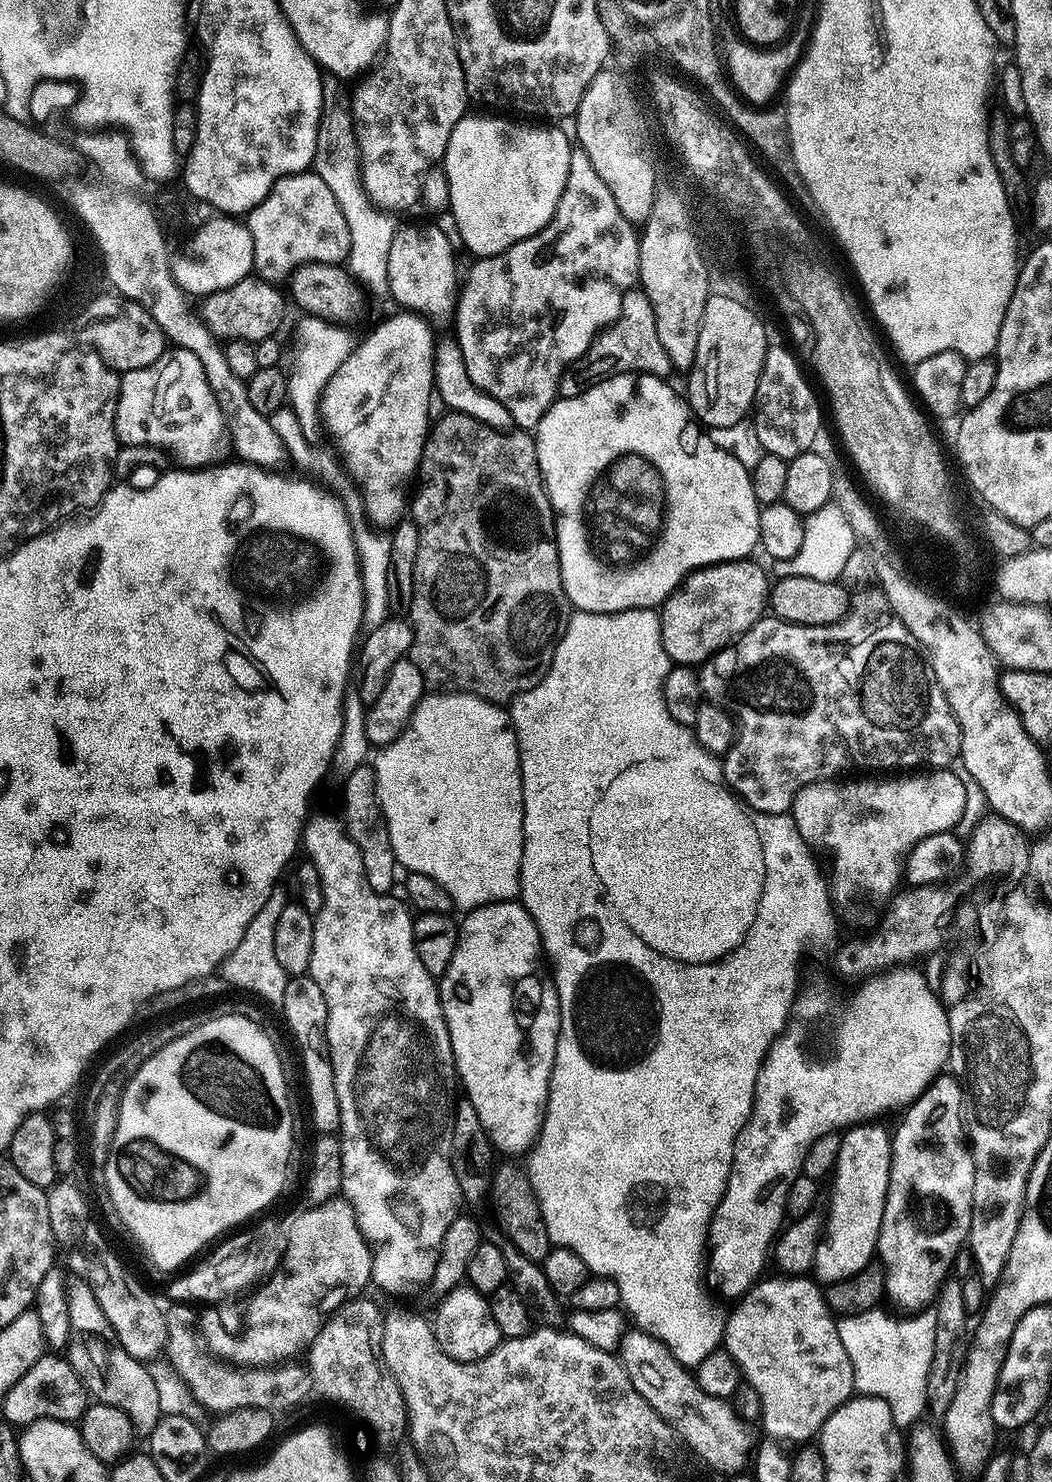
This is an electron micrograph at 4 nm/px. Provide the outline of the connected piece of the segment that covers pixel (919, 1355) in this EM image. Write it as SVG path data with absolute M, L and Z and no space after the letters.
M877 1306L862 1314L841 1316L836 1321L838 1338L850 1354L855 1391L861 1396L882 1398L890 1406L897 1428L911 1429L925 1415L928 1407L928 1375L934 1358L935 1307L928 1306L915 1314L891 1316Z

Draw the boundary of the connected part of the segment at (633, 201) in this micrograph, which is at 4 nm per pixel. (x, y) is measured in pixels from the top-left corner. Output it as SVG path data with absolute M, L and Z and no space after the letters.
M601 70L594 74L578 106L574 117L574 140L586 158L590 158L590 166L594 166L598 178L606 182L606 190L614 194L618 210L622 210L632 225L640 226L647 220L654 204L658 191L658 171L652 165L653 153L648 150L648 124L644 121L644 112L631 86L623 80L625 77L619 71L608 71Z

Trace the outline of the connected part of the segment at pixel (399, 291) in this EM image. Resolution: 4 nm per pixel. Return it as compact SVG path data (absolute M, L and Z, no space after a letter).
M408 224L397 227L394 242L390 242L388 267L388 292L397 300L399 307L427 318L429 321L444 320L453 315L458 299L458 276L456 280L456 252L452 249L453 237L432 224Z

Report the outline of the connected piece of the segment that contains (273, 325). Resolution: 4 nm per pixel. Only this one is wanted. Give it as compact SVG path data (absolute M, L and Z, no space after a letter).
M247 278L238 282L228 289L218 290L216 293L210 293L209 296L203 297L202 315L204 323L208 325L208 329L218 338L225 341L230 340L265 340L267 336L276 336L279 328L284 324L284 300L286 304L286 296L283 291L280 292L275 283L259 278Z

